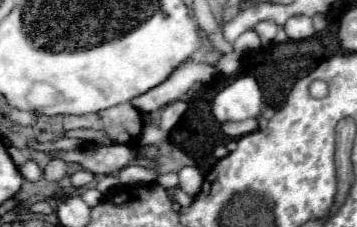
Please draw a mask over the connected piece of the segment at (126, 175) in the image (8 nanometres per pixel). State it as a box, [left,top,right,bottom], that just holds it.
[117,166,157,186]

